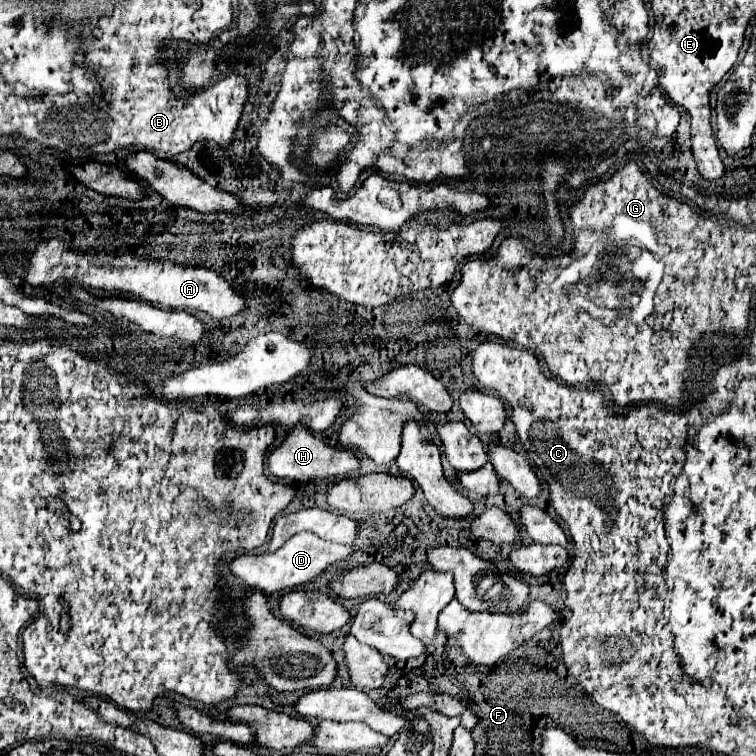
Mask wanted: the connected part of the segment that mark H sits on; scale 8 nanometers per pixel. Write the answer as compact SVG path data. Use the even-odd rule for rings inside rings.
M296 426L290 436L276 446L270 456L268 456L268 470L272 474L272 478L276 480L286 480L286 482L304 482L304 480L342 480L348 476L354 476L360 468L358 456L348 452L348 450L340 450L334 446L324 444L322 440L318 440L308 428L304 426Z

